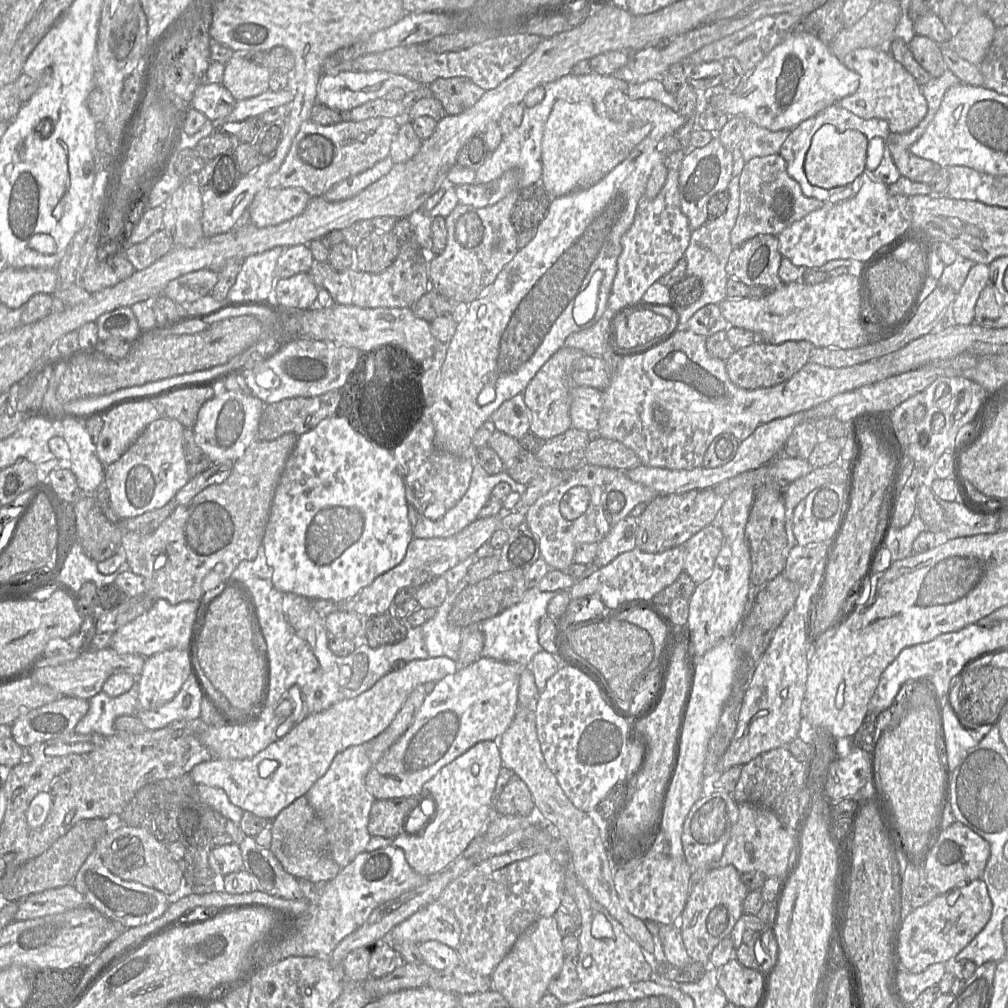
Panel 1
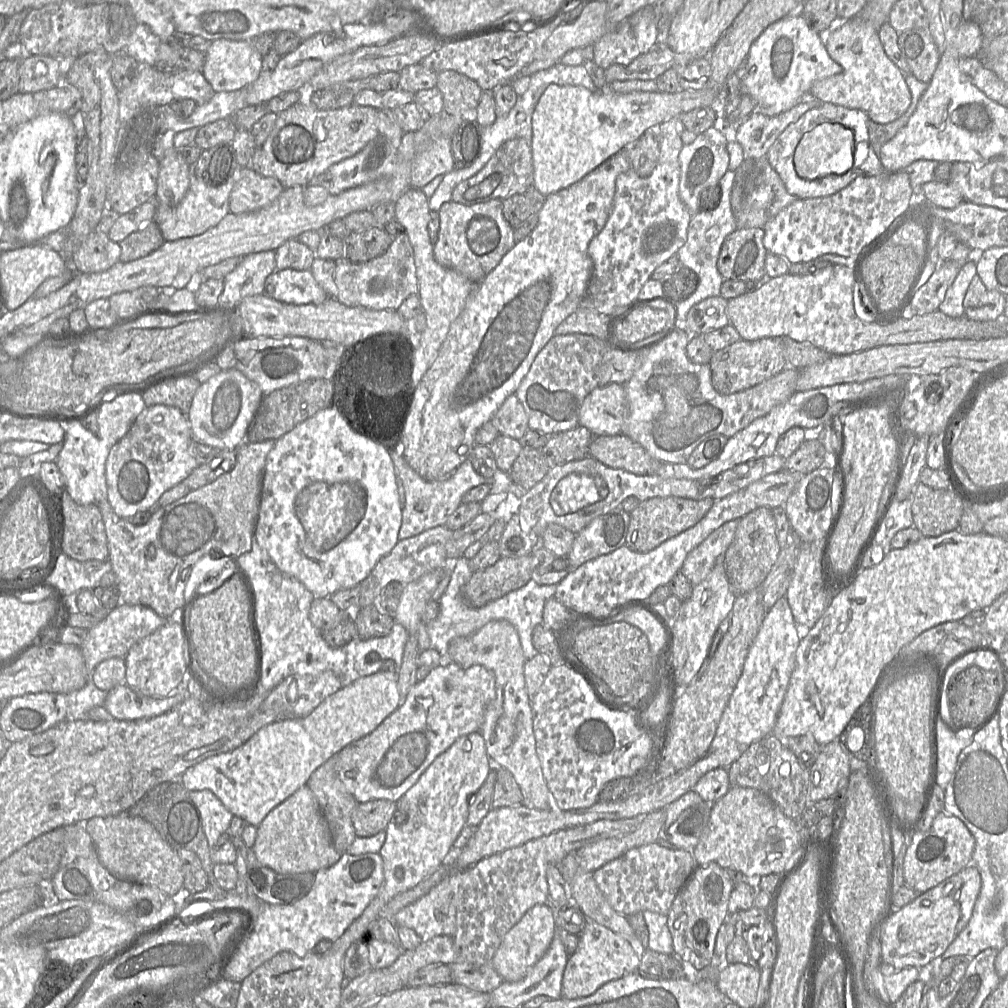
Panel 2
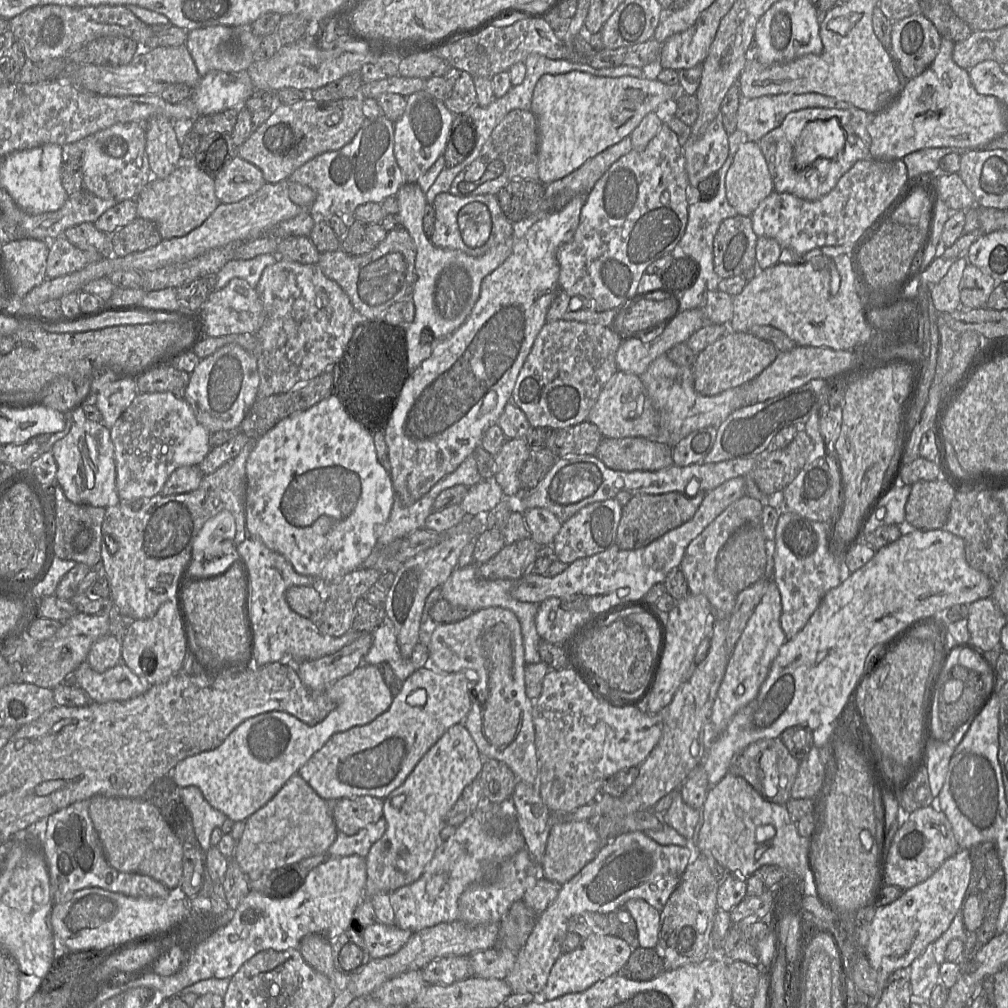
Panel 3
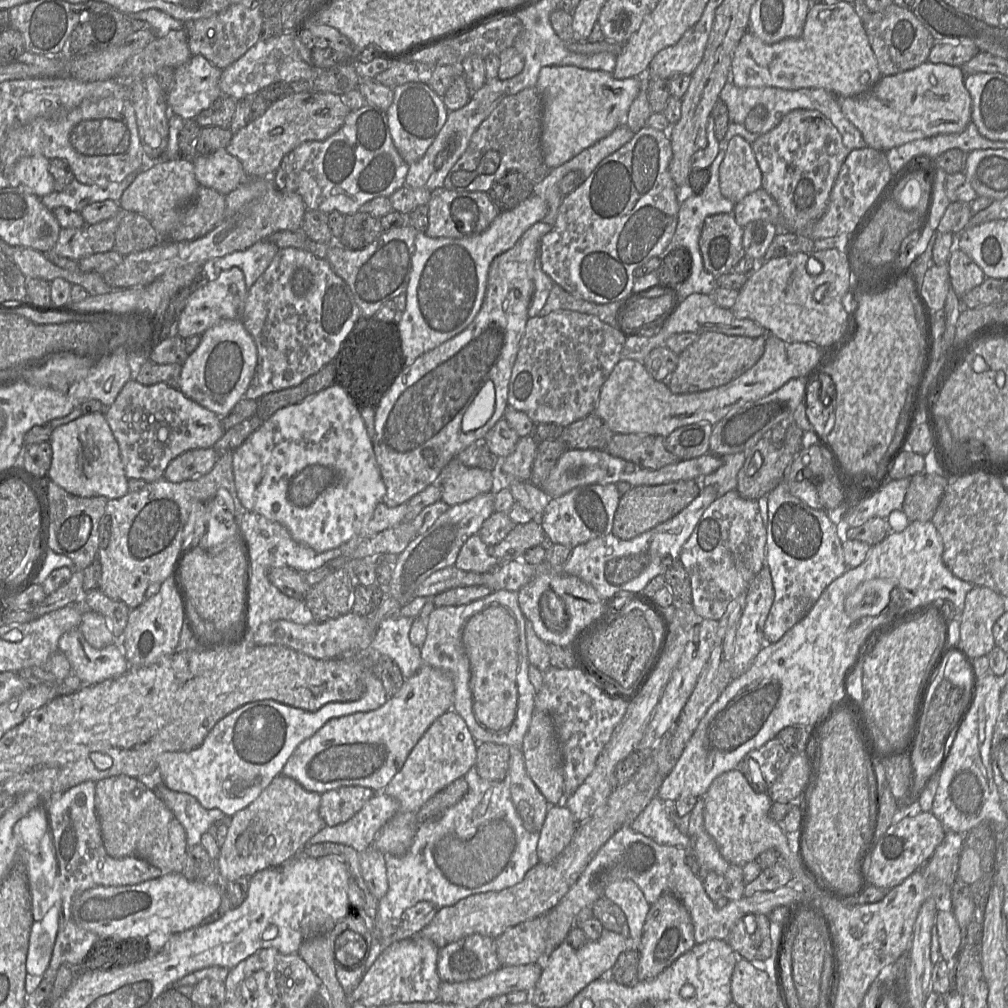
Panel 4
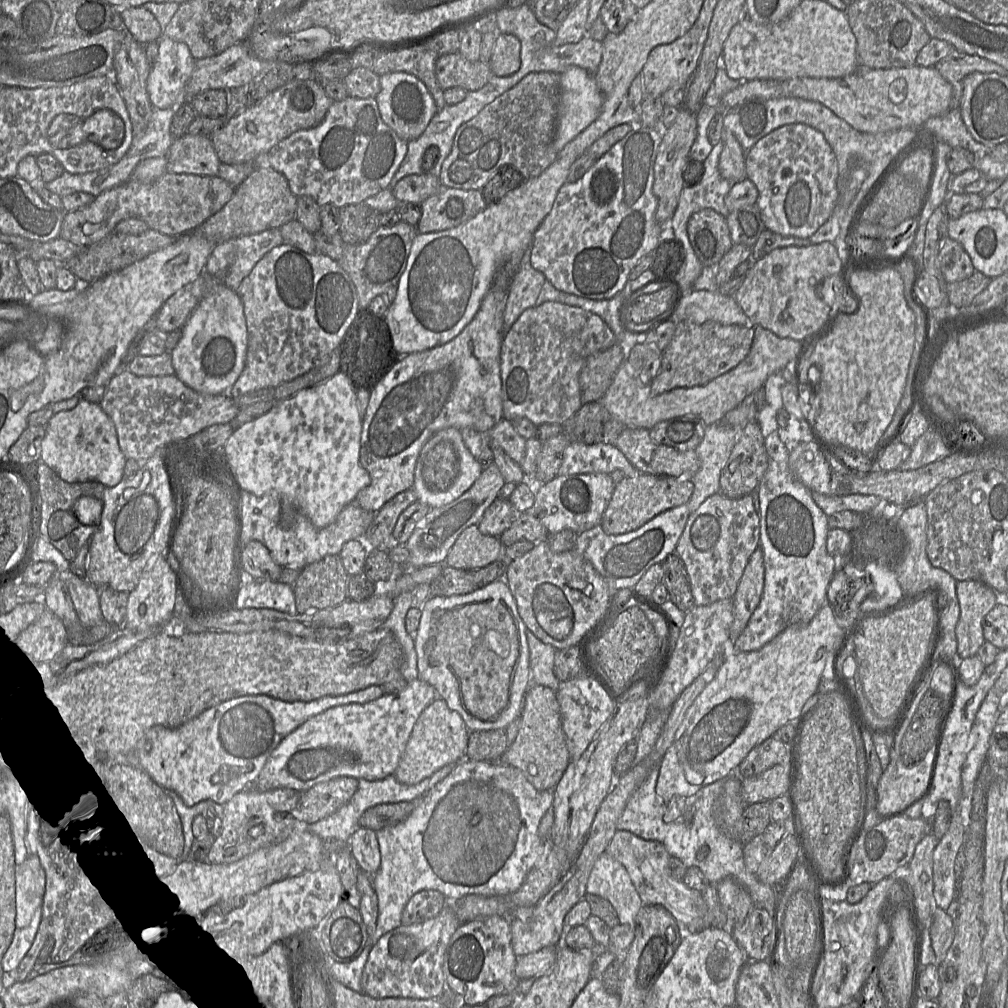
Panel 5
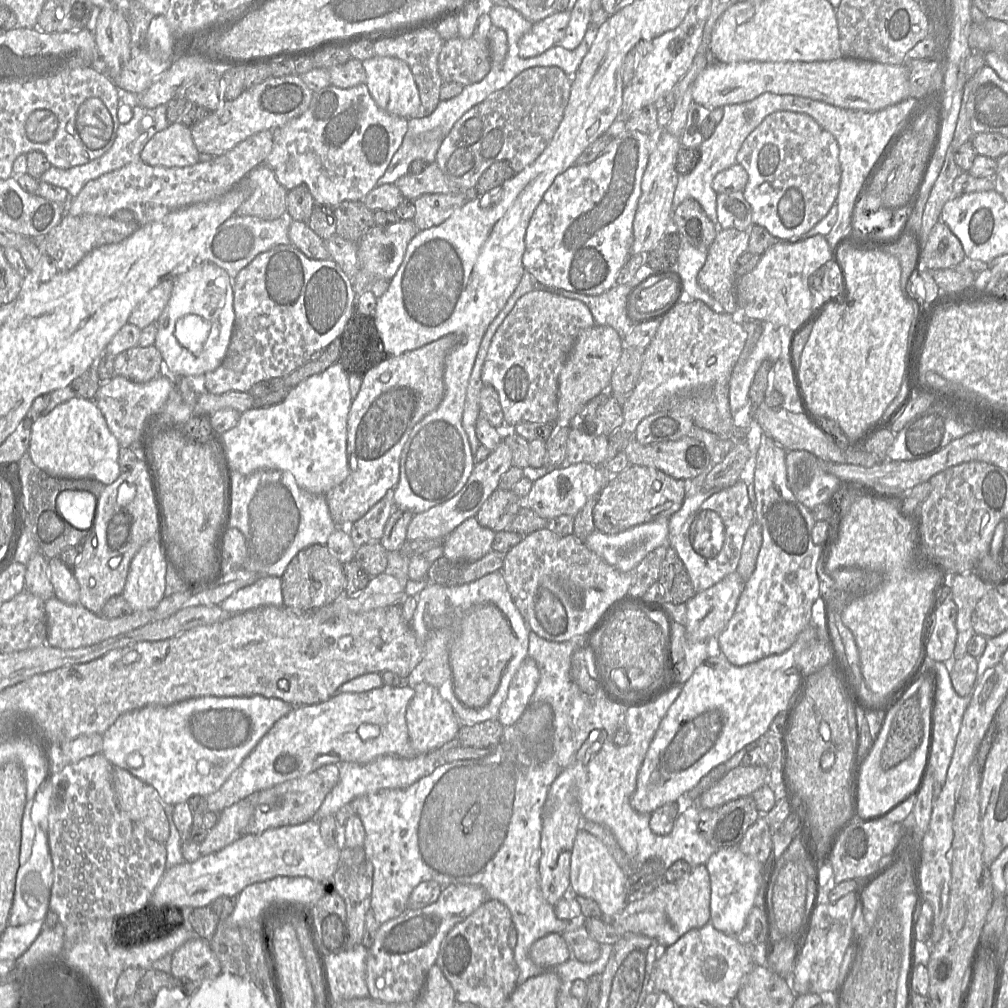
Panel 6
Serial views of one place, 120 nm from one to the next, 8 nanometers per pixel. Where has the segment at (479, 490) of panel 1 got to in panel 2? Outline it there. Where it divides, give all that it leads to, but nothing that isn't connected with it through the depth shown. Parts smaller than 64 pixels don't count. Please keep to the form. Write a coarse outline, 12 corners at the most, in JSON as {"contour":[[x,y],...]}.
{"contour":[[388,449],[402,511],[400,540],[444,526],[465,493],[488,483],[491,494],[526,492],[508,473],[490,480],[468,458],[438,483]]}

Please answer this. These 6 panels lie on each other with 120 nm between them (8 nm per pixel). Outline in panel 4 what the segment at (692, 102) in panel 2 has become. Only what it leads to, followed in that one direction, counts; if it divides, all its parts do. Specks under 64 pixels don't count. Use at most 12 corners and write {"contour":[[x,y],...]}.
{"contour":[[542,68],[541,146],[554,169],[627,125],[643,78]]}

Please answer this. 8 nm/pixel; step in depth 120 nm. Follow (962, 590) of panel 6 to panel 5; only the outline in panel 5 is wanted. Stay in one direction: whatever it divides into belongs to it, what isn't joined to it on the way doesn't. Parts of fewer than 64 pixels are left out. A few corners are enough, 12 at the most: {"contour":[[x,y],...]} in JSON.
{"contour":[[957,581],[956,668],[986,641],[984,617],[996,592],[981,581]]}

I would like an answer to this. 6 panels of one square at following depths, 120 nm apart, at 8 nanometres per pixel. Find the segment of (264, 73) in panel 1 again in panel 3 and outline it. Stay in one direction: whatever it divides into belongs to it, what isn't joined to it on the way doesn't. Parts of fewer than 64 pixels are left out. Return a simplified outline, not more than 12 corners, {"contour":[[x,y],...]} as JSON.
{"contour":[[233,27],[187,32],[185,46],[201,77],[246,71],[253,52]]}

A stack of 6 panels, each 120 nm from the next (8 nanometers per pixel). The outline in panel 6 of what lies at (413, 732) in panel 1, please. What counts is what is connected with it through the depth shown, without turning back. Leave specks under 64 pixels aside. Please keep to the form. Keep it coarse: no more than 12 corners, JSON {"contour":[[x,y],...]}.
{"contour":[[406,682],[294,706],[225,783],[219,813],[327,764],[419,756]]}

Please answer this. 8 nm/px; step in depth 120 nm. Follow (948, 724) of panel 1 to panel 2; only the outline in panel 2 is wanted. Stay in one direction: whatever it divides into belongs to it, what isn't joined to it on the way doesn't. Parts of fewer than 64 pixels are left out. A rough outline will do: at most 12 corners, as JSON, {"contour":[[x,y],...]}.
{"contour":[[936,719],[937,784],[947,787],[958,756],[973,738],[962,740]]}

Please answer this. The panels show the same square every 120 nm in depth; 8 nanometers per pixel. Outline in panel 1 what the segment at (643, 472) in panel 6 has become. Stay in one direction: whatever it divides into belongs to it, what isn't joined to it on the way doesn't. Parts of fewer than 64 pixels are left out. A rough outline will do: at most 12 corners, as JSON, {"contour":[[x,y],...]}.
{"contour":[[712,488],[659,495],[638,519],[636,548],[661,553],[712,524]]}

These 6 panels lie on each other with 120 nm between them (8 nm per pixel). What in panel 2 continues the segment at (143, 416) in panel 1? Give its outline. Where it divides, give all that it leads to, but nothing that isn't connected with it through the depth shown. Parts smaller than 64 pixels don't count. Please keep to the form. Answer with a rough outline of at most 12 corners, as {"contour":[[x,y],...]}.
{"contour":[[118,393],[98,409],[97,436],[111,448],[145,408],[142,394]]}

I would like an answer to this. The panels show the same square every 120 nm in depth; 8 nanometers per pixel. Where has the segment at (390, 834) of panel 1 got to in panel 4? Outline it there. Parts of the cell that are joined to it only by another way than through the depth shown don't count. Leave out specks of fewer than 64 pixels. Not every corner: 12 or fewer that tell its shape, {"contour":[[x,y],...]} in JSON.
{"contour":[[344,786],[321,794],[326,826],[353,817],[374,793]]}

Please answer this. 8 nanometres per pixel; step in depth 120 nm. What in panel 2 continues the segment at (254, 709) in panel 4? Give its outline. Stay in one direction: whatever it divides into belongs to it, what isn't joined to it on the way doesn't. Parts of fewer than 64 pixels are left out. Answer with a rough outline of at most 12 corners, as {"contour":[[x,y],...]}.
{"contour":[[398,673],[343,686],[189,767],[257,827],[401,704]]}

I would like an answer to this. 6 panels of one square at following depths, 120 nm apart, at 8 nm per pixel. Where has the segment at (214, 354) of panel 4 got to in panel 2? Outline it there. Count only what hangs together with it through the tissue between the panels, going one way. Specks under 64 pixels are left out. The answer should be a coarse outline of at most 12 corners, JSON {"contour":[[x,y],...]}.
{"contour":[[236,369],[201,383],[192,438],[236,451],[263,398]]}

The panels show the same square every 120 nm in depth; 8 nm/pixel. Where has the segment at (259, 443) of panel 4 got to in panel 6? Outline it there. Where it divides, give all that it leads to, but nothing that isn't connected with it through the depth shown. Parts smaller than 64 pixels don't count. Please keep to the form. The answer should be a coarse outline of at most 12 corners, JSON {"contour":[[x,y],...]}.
{"contour":[[336,363],[220,439],[231,474],[289,471],[325,495],[349,473]]}

